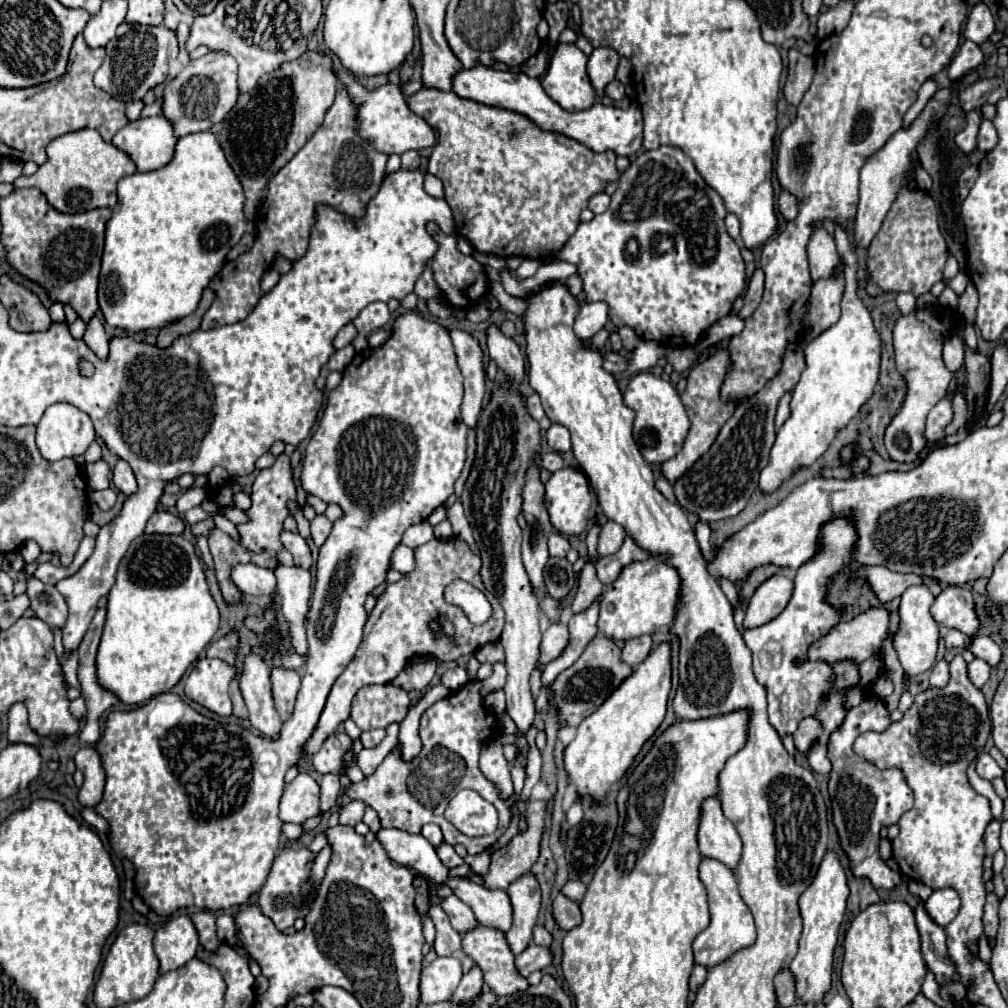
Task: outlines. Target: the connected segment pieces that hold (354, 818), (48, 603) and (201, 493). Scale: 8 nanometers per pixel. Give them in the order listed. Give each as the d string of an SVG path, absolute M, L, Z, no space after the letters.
M353 800L353 802L345 804L343 810L341 810L341 818L339 818L339 822L341 822L341 824L347 824L347 826L355 826L355 824L359 824L359 822L363 820L365 806L367 806L367 804L361 802L361 800Z
M31 576L27 582L27 596L31 600L31 608L35 610L37 618L47 622L51 628L65 626L67 604L55 586L43 584L41 580Z
M187 488L179 500L177 500L177 510L179 514L185 514L189 508L199 506L203 500L207 498L207 490L205 488Z

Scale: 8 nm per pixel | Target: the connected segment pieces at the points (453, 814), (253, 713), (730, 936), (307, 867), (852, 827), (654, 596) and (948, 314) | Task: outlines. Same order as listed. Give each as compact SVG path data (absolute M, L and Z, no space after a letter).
M473 790L457 792L447 810L447 820L467 836L487 836L497 830L497 810Z
M249 652L239 674L239 688L249 708L249 722L263 734L273 738L281 730L279 714L273 706L269 668L259 654Z
M703 858L699 866L699 878L707 888L707 898L709 898L709 912L711 912L711 924L707 930L703 930L695 942L693 942L693 952L695 952L695 962L713 968L727 960L731 954L737 950L751 946L755 942L755 924L753 924L753 914L739 896L737 890L737 878L733 870L729 870L723 862L715 858Z
M287 848L283 852L279 852L273 860L271 872L267 882L263 884L263 888L259 890L259 908L261 912L277 926L277 930L287 930L289 926L293 926L297 914L301 914L307 890L309 890L309 874L311 874L311 864L313 864L313 856L307 848Z
M867 698L863 704L849 710L843 726L831 734L829 760L833 764L829 776L829 794L833 802L833 822L837 826L841 846L851 860L855 876L869 878L875 888L895 888L901 884L901 874L893 872L879 858L879 830L895 824L903 812L913 806L913 792L905 782L905 776L897 768L879 770L871 762L853 752L853 742L863 732L883 732L891 724L889 712L879 698Z
M665 556L659 558L647 558L643 562L633 562L623 568L619 578L607 586L603 592L603 600L599 606L599 622L597 628L611 640L629 640L643 634L655 634L659 628L667 628L675 618L675 606L679 600L679 586L681 580L677 576L677 570L665 562Z
M943 306L921 308L907 316L899 316L895 322L895 328L893 328L895 366L907 384L907 394L905 394L903 406L885 428L883 442L889 456L897 462L917 462L921 458L921 452L927 446L927 440L923 436L925 416L945 396L949 382L953 378L953 374L945 368L941 358L943 340L955 330L957 322L959 322L959 316L953 310L947 310Z

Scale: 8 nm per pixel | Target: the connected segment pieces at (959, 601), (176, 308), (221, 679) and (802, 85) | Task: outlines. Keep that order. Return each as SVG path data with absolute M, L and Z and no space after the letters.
M959 586L943 588L943 592L935 598L931 606L931 616L935 618L935 622L945 624L947 628L961 630L969 636L979 628L971 590Z
M209 130L179 138L177 148L175 148L175 156L167 166L153 170L153 172L147 172L147 174L131 174L131 176L121 178L121 182L117 184L117 196L119 196L119 200L117 200L117 206L113 208L113 216L105 226L105 250L103 250L103 258L101 258L101 276L99 276L99 308L101 308L103 318L109 326L125 330L125 332L141 332L141 330L153 330L153 328L159 330L159 328L165 328L167 324L177 322L177 320L189 316L191 312L195 312L205 286L223 268L227 252L239 242L239 238L245 232L255 234L255 226L251 222L247 222L243 216L243 202L245 202L243 188L241 188L235 172L231 170L225 154L219 146L217 136L211 134Z
M201 658L187 678L185 696L219 716L231 716L227 686L235 678L235 674L235 668L225 664L223 660Z
M797 48L789 50L789 66L787 66L787 80L783 86L785 100L793 106L799 106L803 94L809 90L809 84L815 74L813 58L801 54Z

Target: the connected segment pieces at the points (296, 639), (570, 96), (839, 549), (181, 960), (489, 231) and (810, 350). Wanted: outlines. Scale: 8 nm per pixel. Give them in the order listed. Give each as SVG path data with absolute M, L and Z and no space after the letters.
M277 568L279 588L277 594L281 596L281 612L289 622L289 634L293 642L293 650L303 656L307 652L307 610L309 610L309 596L311 596L311 574L307 570L281 570Z
M557 44L541 84L563 110L579 112L595 104L597 94L585 68L587 56L575 44Z
M839 518L831 520L821 528L821 548L815 554L813 560L805 562L795 578L795 590L793 598L787 604L787 608L771 622L765 626L753 628L753 630L743 630L743 610L738 602L738 590L736 586L725 578L719 578L719 585L731 602L734 613L734 621L737 622L745 644L749 650L753 650L753 672L759 684L765 686L767 690L767 704L769 704L769 722L773 728L779 732L779 736L793 734L797 730L797 724L805 716L813 716L817 710L821 698L831 690L833 686L833 672L831 666L825 662L805 662L803 666L797 666L797 660L803 658L809 650L809 646L821 638L821 634L829 632L837 620L839 612L825 604L825 582L837 574L849 560L851 560L851 550L857 542L857 532L855 526L849 518Z
M177 914L155 930L153 948L159 958L159 974L181 968L189 962L199 946L197 930L187 914Z
M421 88L413 94L409 98L409 108L437 132L437 144L429 158L429 172L445 186L445 202L453 212L455 234L463 236L481 254L531 260L553 258L577 230L579 214L587 208L589 198L603 192L609 182L619 178L619 170L615 168L617 154L611 150L593 152L581 142L559 132L541 130L527 116L505 108L485 106L459 98L453 92L433 88Z
M835 222L837 252L845 262L845 294L841 300L841 318L835 326L819 334L807 348L807 368L793 388L791 418L777 432L777 442L771 450L769 466L761 472L759 488L773 492L797 468L811 466L833 442L835 434L857 416L861 406L873 396L881 372L881 336L867 306L857 296L857 254L851 248L849 234Z

